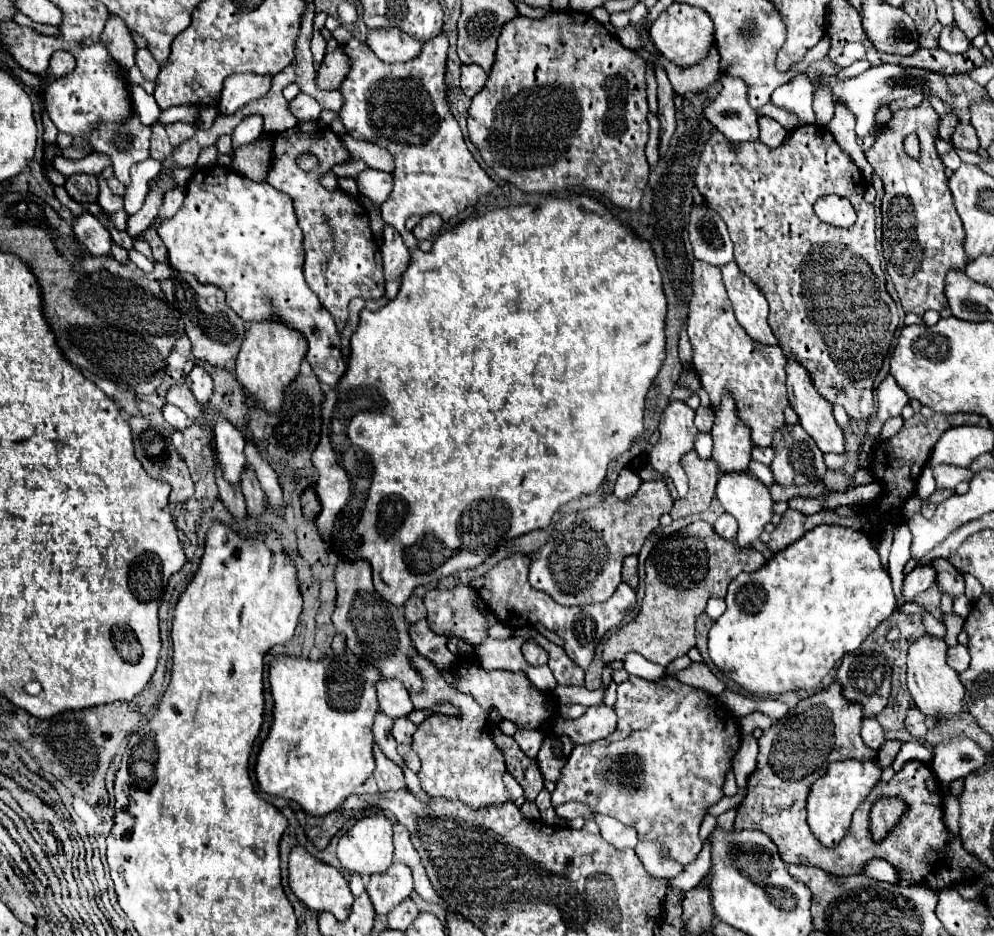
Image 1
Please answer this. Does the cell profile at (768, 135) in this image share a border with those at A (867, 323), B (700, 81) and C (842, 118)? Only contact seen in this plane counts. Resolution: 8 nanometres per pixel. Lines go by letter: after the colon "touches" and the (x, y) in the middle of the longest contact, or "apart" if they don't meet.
A: touches (768, 146)
B: apart
C: apart

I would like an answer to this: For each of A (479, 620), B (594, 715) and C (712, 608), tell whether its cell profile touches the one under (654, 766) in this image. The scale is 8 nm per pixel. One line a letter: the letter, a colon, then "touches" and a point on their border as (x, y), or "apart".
A: apart
B: touches (608, 736)
C: apart

